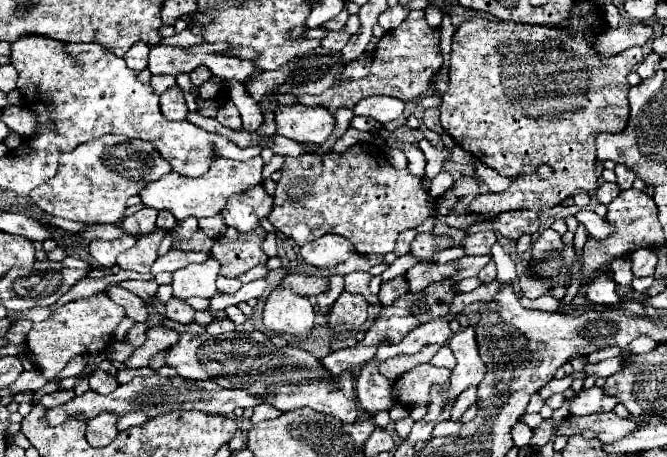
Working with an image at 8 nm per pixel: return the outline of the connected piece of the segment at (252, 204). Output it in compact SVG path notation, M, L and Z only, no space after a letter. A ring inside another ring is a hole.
M264 186L250 188L240 196L228 200L222 216L224 222L240 232L250 232L260 226L260 220L266 218L274 208L274 196L268 196Z

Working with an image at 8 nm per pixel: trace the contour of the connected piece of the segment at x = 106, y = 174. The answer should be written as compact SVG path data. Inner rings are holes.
M102 136L60 154L58 172L46 184L30 192L30 200L46 214L66 218L80 224L106 224L118 222L124 216L126 200L140 194L140 188L168 174L170 164L158 154L148 140L128 140L124 136ZM100 140L124 140L104 144Z

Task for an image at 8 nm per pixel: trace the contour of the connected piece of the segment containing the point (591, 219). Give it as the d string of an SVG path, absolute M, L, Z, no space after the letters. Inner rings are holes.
M580 210L580 212L574 214L574 218L586 226L588 234L594 234L596 238L602 238L602 236L610 234L610 226L608 226L608 224L604 222L604 218L600 218L596 212Z

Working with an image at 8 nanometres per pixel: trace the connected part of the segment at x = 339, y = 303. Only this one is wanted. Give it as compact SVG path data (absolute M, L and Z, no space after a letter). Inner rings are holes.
M342 292L340 298L330 308L330 328L336 332L348 332L356 330L366 322L366 308L368 302L362 294Z

